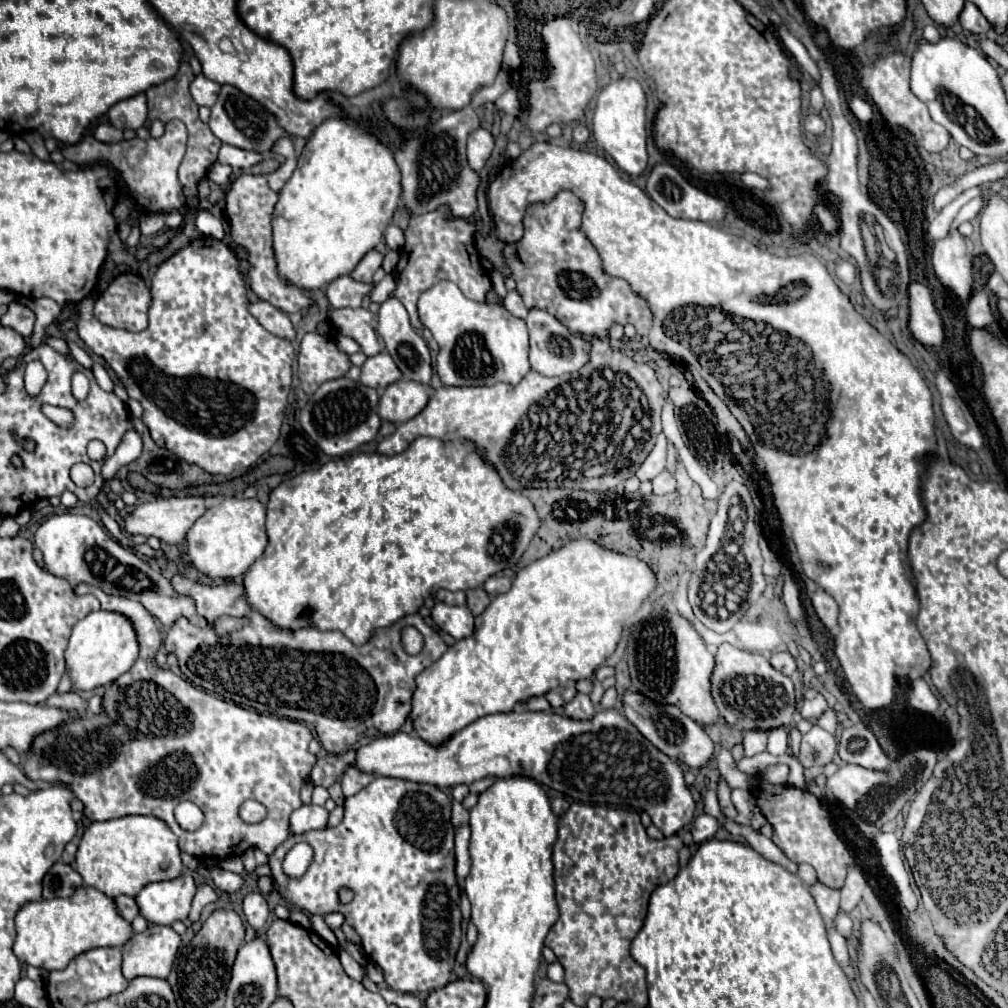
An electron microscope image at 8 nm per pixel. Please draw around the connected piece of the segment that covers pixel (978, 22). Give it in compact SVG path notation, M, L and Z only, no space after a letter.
M966 3L960 17L958 17L958 23L962 25L962 29L970 31L970 33L976 33L976 35L982 35L986 33L990 27L990 23L982 17L980 9L974 5L974 3Z

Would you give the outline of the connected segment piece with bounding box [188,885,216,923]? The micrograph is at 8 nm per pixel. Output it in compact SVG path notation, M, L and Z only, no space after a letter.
M200 885L198 891L196 891L196 897L194 897L194 901L192 901L192 911L190 911L188 919L190 919L192 923L196 923L196 921L200 919L202 907L208 905L210 901L216 901L216 891L214 891L214 887L210 887L210 885Z

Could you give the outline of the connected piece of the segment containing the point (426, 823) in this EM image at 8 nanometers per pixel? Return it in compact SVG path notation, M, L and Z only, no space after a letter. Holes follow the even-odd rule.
M376 777L360 793L346 797L344 819L332 829L310 831L288 837L282 847L270 855L272 879L278 893L290 909L304 913L326 915L340 911L346 923L356 929L362 939L366 957L378 963L384 971L388 987L402 993L430 993L450 983L456 953L460 949L460 893L454 879L454 829L450 823L450 797L434 785L418 785L414 781L402 781L392 777ZM296 843L308 843L314 849L314 859L308 871L292 879L282 871L282 859ZM340 889L350 889L354 899L342 903L338 899Z

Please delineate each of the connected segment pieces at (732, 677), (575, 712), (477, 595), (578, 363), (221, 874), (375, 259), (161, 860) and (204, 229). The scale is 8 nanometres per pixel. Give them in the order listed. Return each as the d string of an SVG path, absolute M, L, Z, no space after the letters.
M722 643L716 653L716 667L712 671L710 683L720 719L732 729L770 731L792 723L796 713L794 683L788 675L774 669L762 655L742 651L730 643Z
M576 693L576 697L564 705L564 713L574 719L590 719L596 713L596 707L588 695Z
M476 587L476 589L468 589L466 591L466 597L468 597L468 609L474 613L474 615L480 615L486 605L490 603L490 597L488 593L482 589L482 587Z
M530 309L526 317L526 325L530 331L530 365L544 377L560 377L566 373L576 373L590 361L590 339L572 335L560 321L550 317L542 309Z
M212 867L210 869L210 877L214 881L214 887L220 889L220 891L226 891L226 893L234 893L242 887L242 877L236 875L236 873L230 873L230 871L224 871L222 867Z
M372 249L372 251L368 251L364 257L362 257L362 261L356 265L356 269L350 273L354 279L358 279L358 281L372 281L372 275L376 273L376 269L380 269L382 267L382 253L380 251L376 251L376 249Z
M126 815L92 823L82 835L73 867L82 875L84 885L108 897L138 895L144 885L174 879L182 873L178 839L164 821L146 815Z
M202 211L202 213L196 217L196 229L198 229L202 235L214 237L214 239L222 240L222 237L224 237L222 221L216 219L216 217L214 217L212 213L208 213L208 211Z

